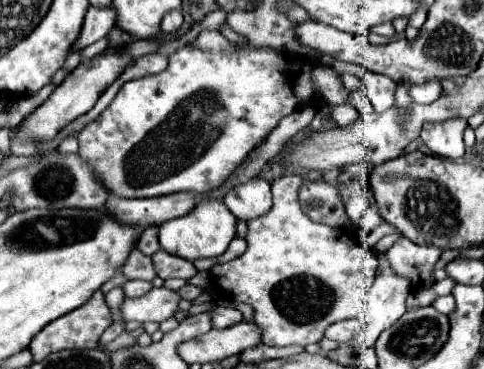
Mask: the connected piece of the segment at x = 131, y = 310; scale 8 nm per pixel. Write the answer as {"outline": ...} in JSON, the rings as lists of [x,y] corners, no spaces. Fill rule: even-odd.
{"outline":[[[152,287],[142,297],[136,297],[136,299],[124,297],[120,311],[122,311],[124,321],[138,321],[138,323],[158,321],[158,323],[162,323],[164,319],[168,319],[176,313],[178,303],[180,303],[180,295],[176,291],[170,291],[166,287]]]}

